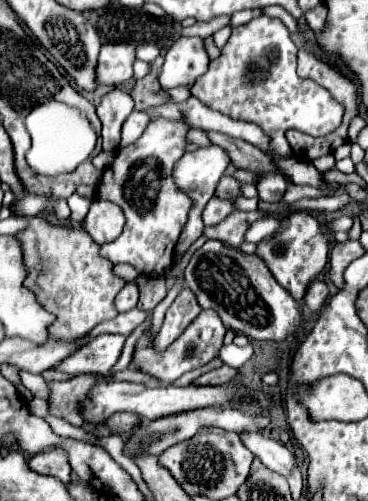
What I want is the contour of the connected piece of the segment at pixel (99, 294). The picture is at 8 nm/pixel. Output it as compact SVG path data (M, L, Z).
M28 218L30 226L16 234L24 248L24 262L30 270L26 288L38 294L38 300L46 310L56 314L50 334L56 340L74 342L86 338L94 326L118 316L114 310L114 296L126 284L114 276L112 262L100 256L100 246L82 230L74 226L48 224L44 218Z

